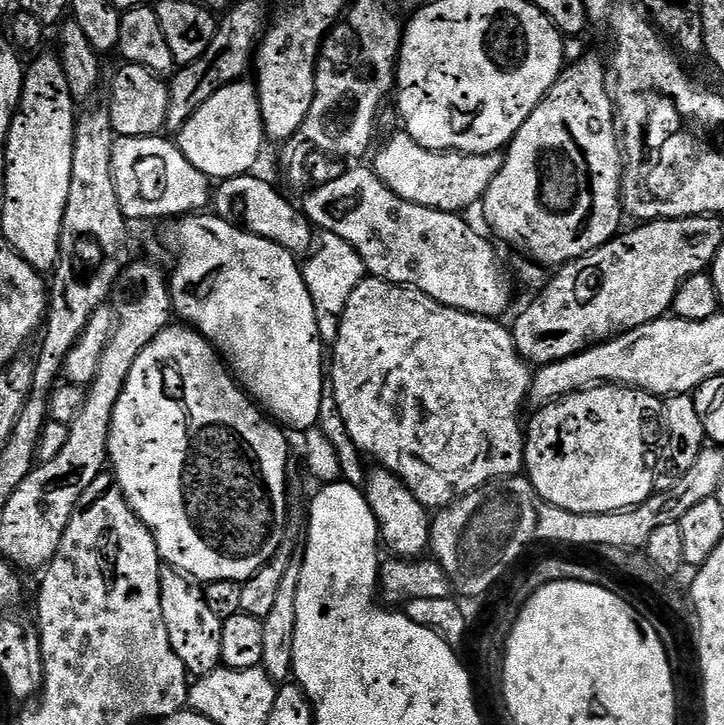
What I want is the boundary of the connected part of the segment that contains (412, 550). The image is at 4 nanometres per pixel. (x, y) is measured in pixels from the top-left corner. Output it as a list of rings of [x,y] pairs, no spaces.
[[[377,467],[377,472],[368,476],[368,485],[362,491],[380,528],[383,547],[388,547],[393,557],[401,560],[419,560],[429,551],[432,539],[432,520],[429,509],[418,502],[415,494],[408,489],[398,476],[387,468]]]

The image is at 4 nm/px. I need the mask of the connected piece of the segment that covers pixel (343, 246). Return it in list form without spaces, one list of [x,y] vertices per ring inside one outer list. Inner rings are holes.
[[[321,231],[315,241],[314,251],[303,261],[302,271],[306,290],[310,290],[310,298],[314,302],[320,339],[325,345],[335,345],[340,329],[340,318],[336,313],[343,310],[346,302],[350,302],[350,294],[354,294],[354,290],[358,290],[366,278],[362,258],[358,250],[350,246],[350,242],[342,242],[342,238]],[[328,312],[333,312],[333,316],[328,316]]]

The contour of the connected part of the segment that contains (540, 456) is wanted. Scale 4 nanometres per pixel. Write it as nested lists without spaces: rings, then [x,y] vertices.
[[[614,384],[593,386],[585,388],[583,392],[573,392],[556,401],[555,404],[547,404],[535,413],[536,417],[526,424],[526,439],[524,441],[524,468],[528,481],[534,486],[534,490],[546,502],[558,506],[562,510],[570,510],[574,514],[606,514],[607,512],[624,512],[628,508],[638,506],[646,502],[654,491],[652,485],[652,472],[648,469],[648,444],[644,441],[644,431],[648,428],[648,420],[661,415],[664,410],[664,400],[658,396],[651,396],[649,392],[642,392],[638,388],[625,388]]]

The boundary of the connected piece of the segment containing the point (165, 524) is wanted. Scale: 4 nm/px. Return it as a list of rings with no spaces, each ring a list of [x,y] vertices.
[[[169,326],[160,332],[138,354],[134,366],[130,370],[130,378],[126,378],[122,394],[118,398],[118,406],[112,411],[112,429],[108,439],[108,458],[116,483],[128,499],[128,505],[136,511],[140,521],[152,532],[154,542],[160,551],[160,559],[165,565],[184,572],[197,582],[209,580],[249,580],[282,546],[286,539],[284,532],[288,528],[288,476],[284,471],[288,468],[288,440],[285,429],[269,418],[254,403],[251,396],[240,387],[231,372],[228,371],[221,355],[200,335],[188,326]]]

